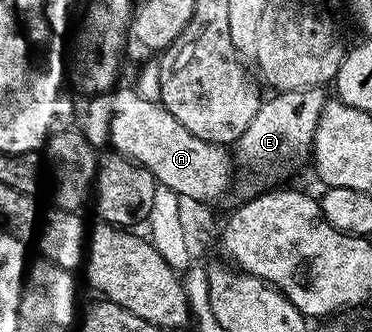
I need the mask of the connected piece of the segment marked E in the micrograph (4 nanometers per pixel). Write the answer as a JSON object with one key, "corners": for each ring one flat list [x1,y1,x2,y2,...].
{"corners":[[323,88,286,89,273,92,272,98,261,100,254,123,246,127,244,134,236,140,234,157,244,169,249,169,260,181,284,183,295,169,309,160,312,152,314,131,324,110,326,94]]}

